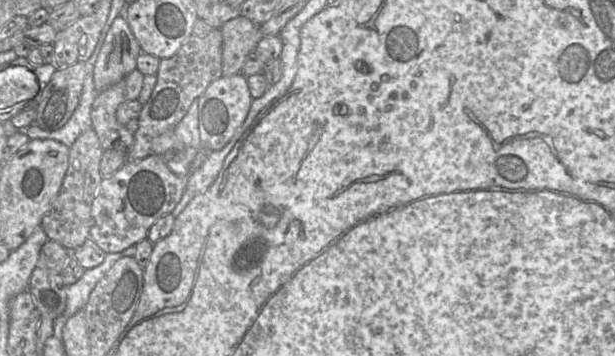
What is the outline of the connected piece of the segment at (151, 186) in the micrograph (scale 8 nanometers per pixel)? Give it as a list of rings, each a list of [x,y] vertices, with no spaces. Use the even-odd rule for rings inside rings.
[[[159,155],[127,162],[112,176],[104,177],[91,208],[90,238],[106,253],[122,252],[147,239],[152,225],[171,214],[180,202],[188,177],[179,177]]]

